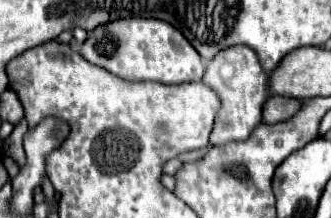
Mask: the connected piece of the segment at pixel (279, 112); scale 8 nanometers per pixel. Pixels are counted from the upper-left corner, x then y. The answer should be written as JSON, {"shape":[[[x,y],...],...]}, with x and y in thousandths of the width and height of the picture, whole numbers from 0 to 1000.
{"shape":[[[825,436],[807,454],[801,491],[795,491],[795,564],[849,564],[879,546],[903,491],[915,491],[915,463],[885,454],[885,445],[849,445],[849,436]]]}

